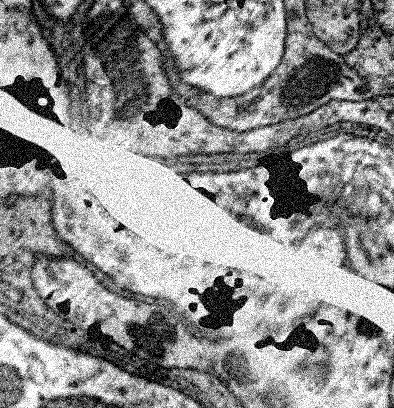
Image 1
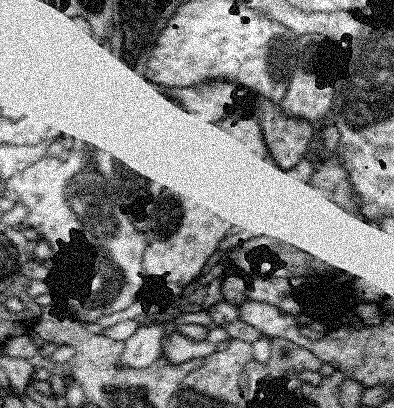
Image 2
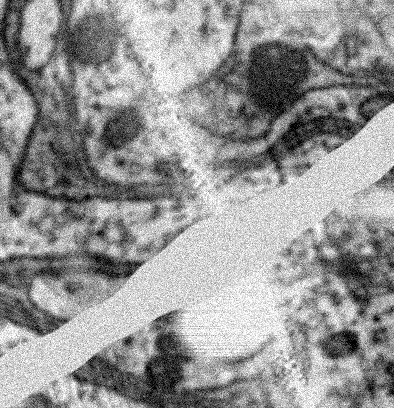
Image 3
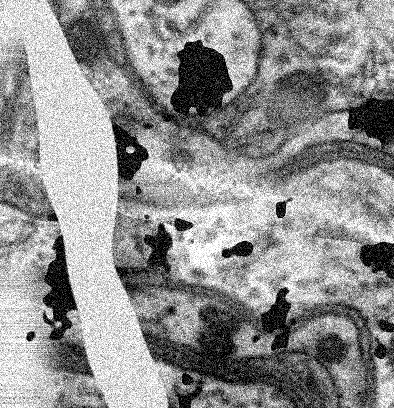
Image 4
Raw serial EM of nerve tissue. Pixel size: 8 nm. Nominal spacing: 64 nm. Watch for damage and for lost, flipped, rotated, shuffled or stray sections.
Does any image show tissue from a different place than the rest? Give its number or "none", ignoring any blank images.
2

